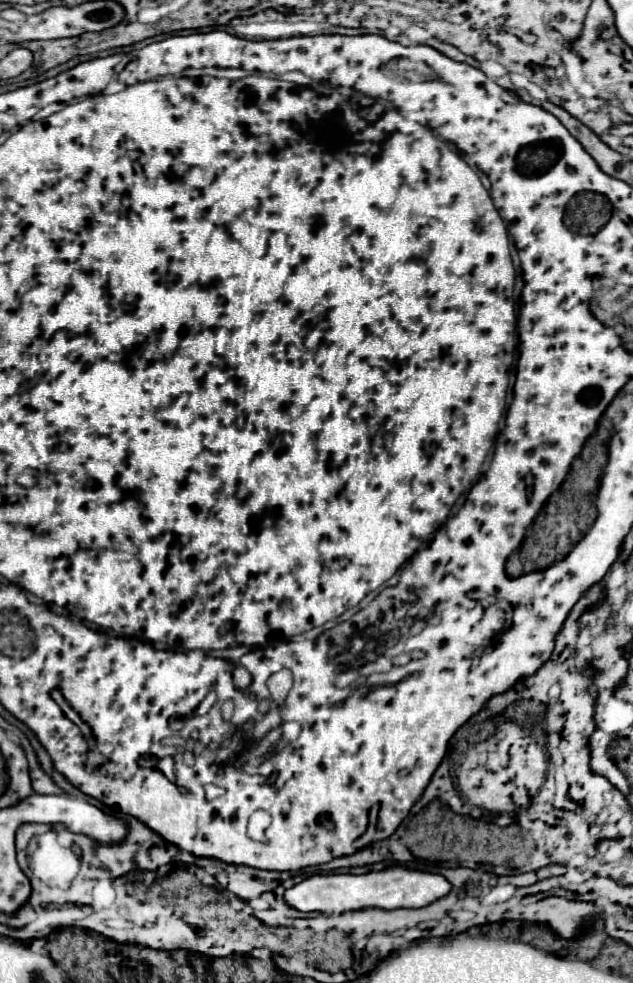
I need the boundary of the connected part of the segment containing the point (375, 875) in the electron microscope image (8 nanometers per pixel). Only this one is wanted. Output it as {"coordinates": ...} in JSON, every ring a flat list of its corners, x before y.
{"coordinates":[[403,866,385,868,381,872,369,872,363,876,353,874,333,874,333,876,311,876,301,884,285,890,283,900,287,906,297,908,301,912,323,912,323,914,343,914,367,908,381,910,397,910,397,908,423,908,431,902,447,896,451,892,451,884,441,874,427,874,419,870,407,870]]}

